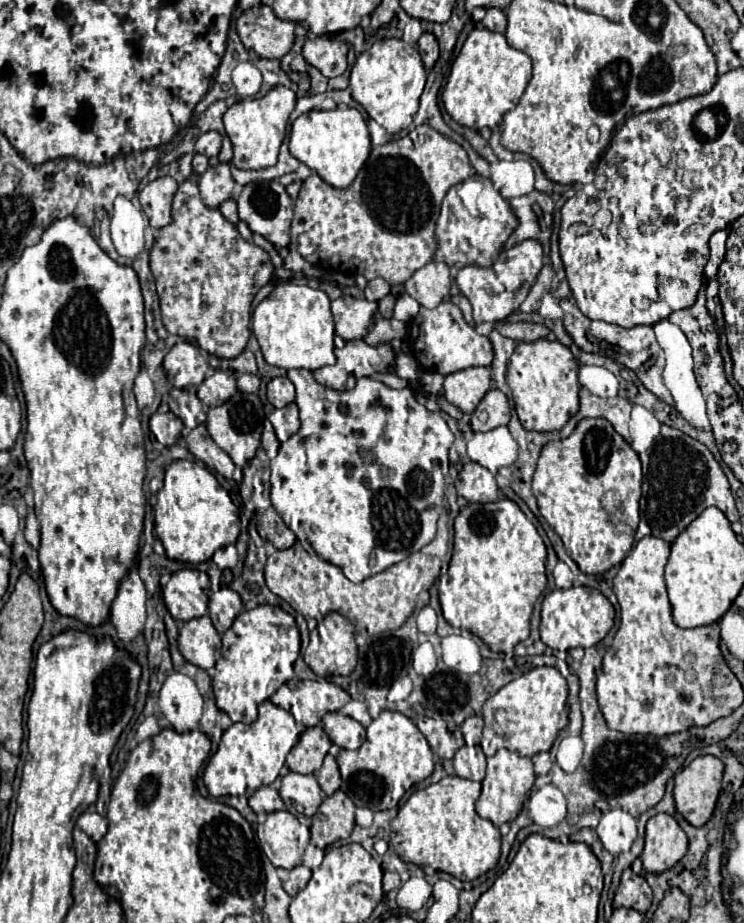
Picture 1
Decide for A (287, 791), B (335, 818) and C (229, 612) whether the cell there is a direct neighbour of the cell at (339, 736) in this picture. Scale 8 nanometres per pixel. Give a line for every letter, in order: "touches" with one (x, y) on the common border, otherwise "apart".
A: apart
B: apart
C: apart

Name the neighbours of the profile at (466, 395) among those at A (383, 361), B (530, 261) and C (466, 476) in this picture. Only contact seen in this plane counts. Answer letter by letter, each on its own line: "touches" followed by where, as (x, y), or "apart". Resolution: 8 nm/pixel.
A: apart
B: apart
C: apart

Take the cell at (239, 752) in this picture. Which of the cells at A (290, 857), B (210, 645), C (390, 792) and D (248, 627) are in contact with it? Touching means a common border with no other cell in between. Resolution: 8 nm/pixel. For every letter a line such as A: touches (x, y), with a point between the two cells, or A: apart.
A: apart
B: apart
C: apart
D: touches (257, 714)

